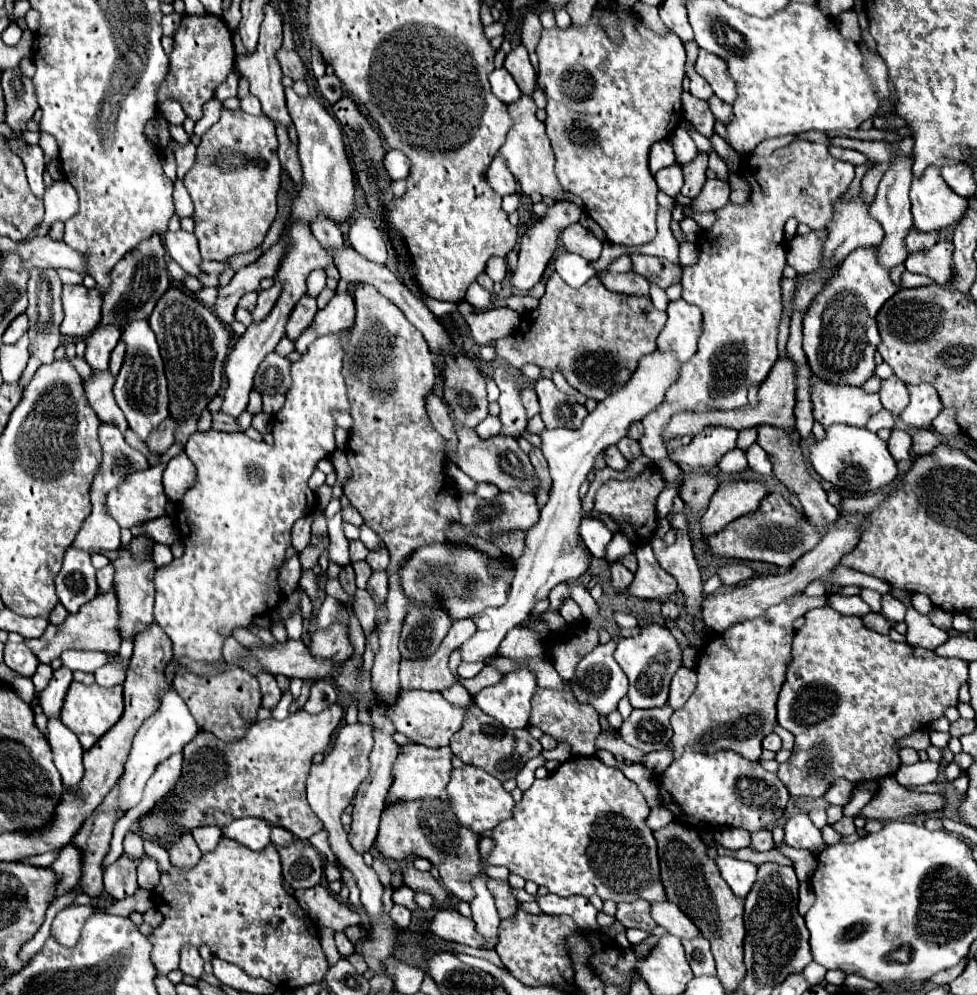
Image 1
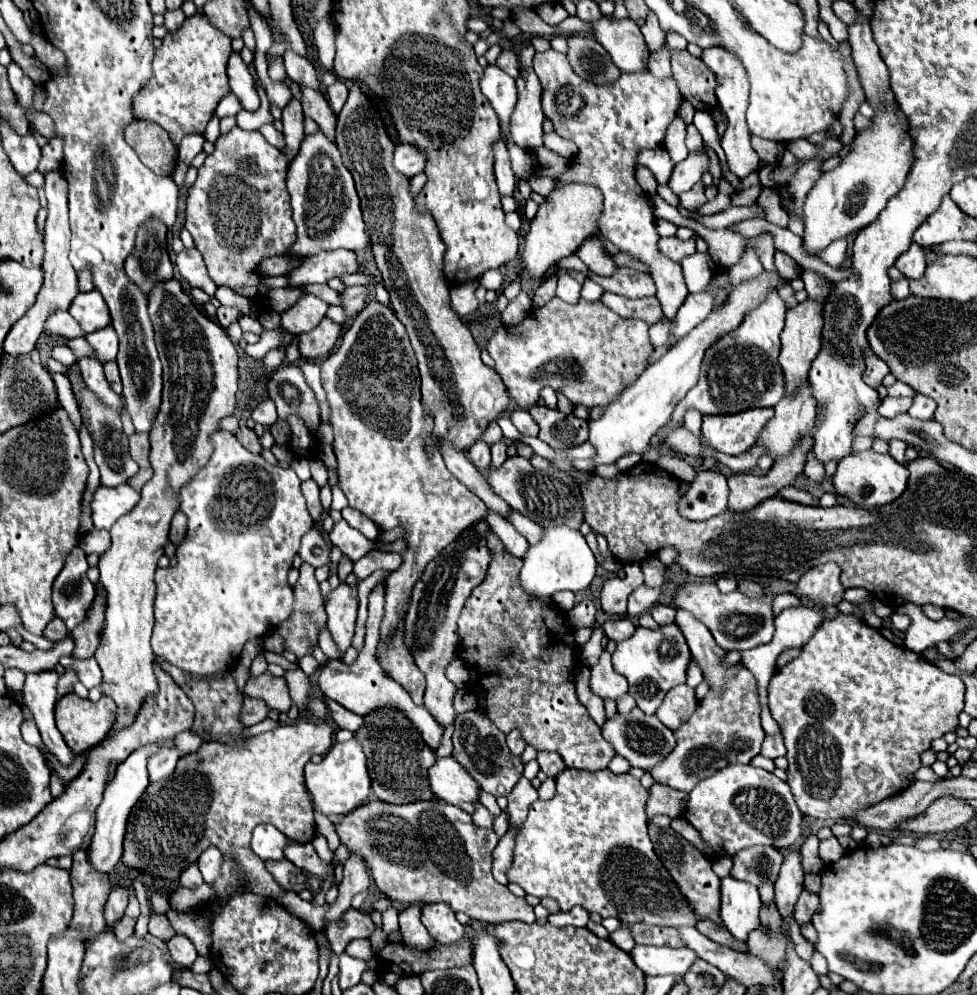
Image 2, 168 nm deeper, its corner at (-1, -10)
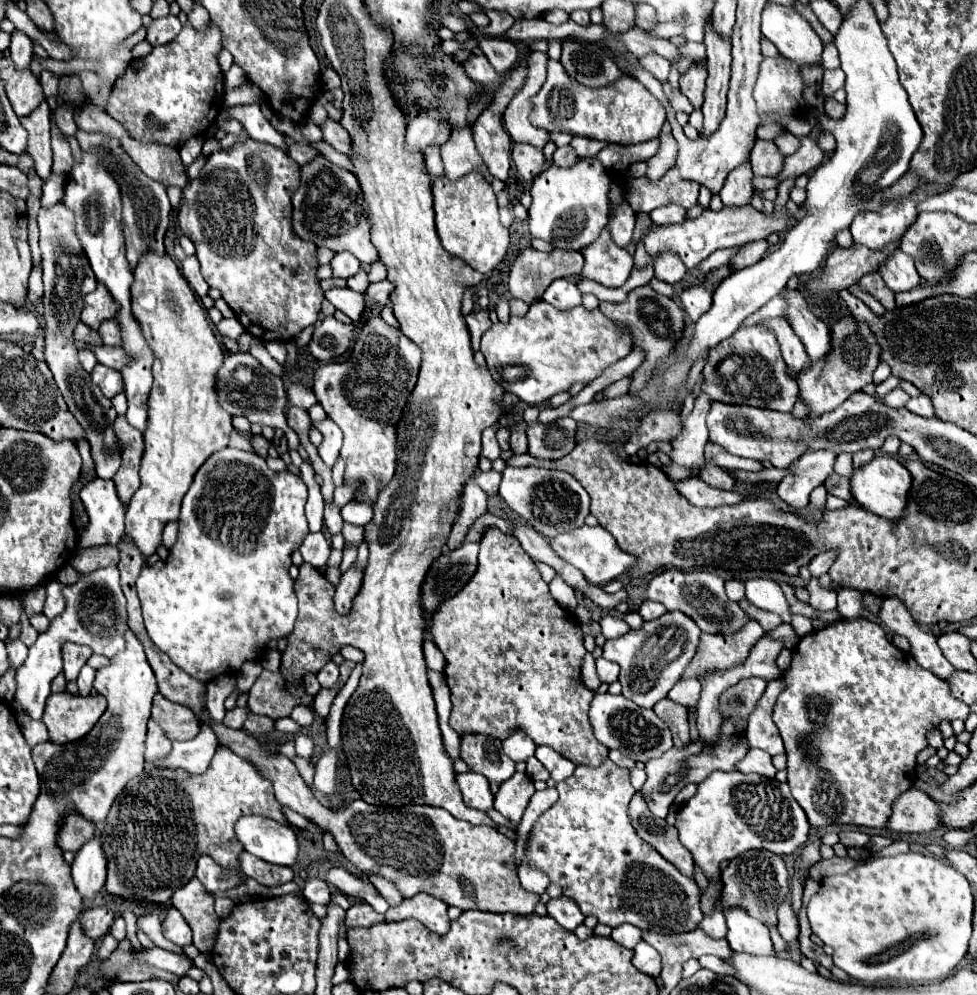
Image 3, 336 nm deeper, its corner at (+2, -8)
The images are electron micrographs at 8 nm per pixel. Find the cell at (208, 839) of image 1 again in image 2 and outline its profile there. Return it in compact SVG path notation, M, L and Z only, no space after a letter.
M208 847L200 859L198 859L198 867L202 871L202 877L206 883L212 883L218 875L220 875L220 863L222 863L222 853L216 847Z

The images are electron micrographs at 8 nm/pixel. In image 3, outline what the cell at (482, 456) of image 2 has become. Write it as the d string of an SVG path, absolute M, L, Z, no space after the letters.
M471 479L467 485L465 485L465 491L463 491L463 501L461 501L461 513L453 525L453 531L447 539L447 547L449 551L451 549L457 549L465 535L469 533L471 525L483 517L487 513L487 495L477 487L475 479Z

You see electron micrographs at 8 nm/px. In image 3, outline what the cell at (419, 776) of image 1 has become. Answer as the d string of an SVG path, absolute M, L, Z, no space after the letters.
M457 773L457 785L461 787L465 805L481 811L493 809L493 793L489 789L489 781L479 773Z

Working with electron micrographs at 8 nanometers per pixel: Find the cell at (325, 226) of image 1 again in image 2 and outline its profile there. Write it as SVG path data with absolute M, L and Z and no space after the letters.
M334 249L306 257L286 277L288 277L288 287L302 287L308 283L326 283L330 277L356 271L358 271L356 253L348 249Z

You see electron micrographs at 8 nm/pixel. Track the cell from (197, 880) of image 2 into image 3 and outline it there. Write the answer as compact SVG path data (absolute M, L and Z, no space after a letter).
M193 877L185 887L177 889L171 903L183 913L193 929L193 945L203 953L213 949L221 919L213 911L213 895L203 889L199 879Z

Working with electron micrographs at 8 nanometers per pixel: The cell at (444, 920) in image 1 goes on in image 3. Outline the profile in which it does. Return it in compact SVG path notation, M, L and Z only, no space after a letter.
M417 893L411 899L403 899L399 907L391 907L385 913L385 921L401 921L409 917L421 921L427 929L437 935L445 935L451 925L447 917L447 905L427 893Z

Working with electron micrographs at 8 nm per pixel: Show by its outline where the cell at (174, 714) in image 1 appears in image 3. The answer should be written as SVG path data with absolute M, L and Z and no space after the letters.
M97 823L95 829L95 839L91 839L87 845L83 845L77 851L77 857L73 861L73 883L79 895L83 897L83 903L89 907L91 901L95 899L97 893L103 891L105 885L105 873L107 873L107 859L101 849L101 837L99 833L103 831L103 823Z

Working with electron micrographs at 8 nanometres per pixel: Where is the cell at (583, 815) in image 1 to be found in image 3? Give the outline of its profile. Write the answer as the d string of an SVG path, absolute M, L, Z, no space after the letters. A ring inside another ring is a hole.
M609 759L601 767L577 765L575 773L569 779L557 783L557 791L559 791L557 803L551 809L547 809L533 827L529 857L531 863L541 871L545 871L553 883L559 883L563 887L563 895L567 893L567 897L571 897L579 905L583 915L595 915L599 923L609 927L631 923L643 931L667 935L699 927L699 923L703 921L703 913L699 909L701 891L695 879L679 873L675 865L665 861L657 851L653 851L645 841L641 841L641 837L637 837L635 829L629 823L629 801L635 795L635 789L629 781L627 769L617 767ZM637 869L653 869L653 873L657 873L653 881L659 881L661 885L651 883L647 881L647 877L643 877L649 871Z

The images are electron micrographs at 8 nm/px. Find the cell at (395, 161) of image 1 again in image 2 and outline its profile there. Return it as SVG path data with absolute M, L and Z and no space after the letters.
M396 145L394 169L398 173L402 173L408 179L412 179L414 175L424 171L424 165L426 165L426 157L420 155L418 151L414 151L414 147L410 147L410 145Z

